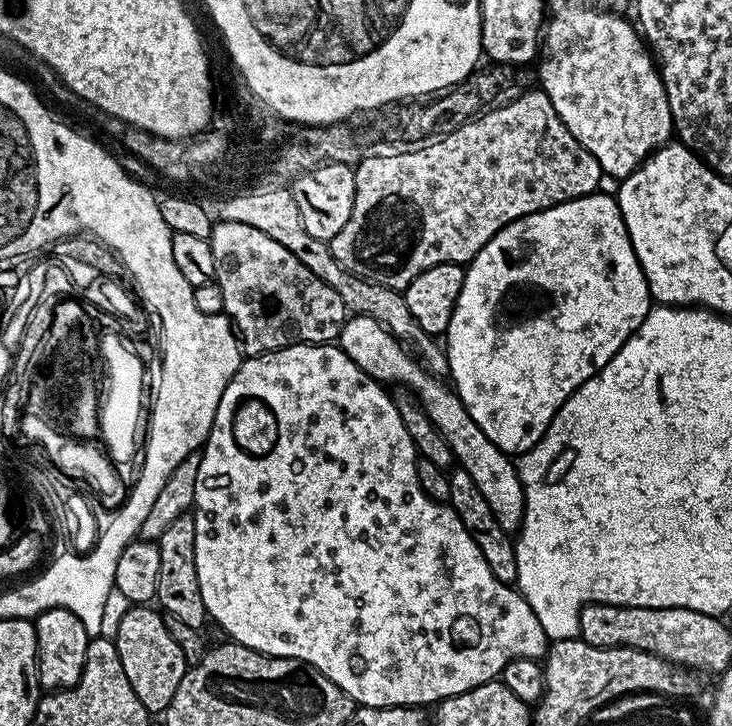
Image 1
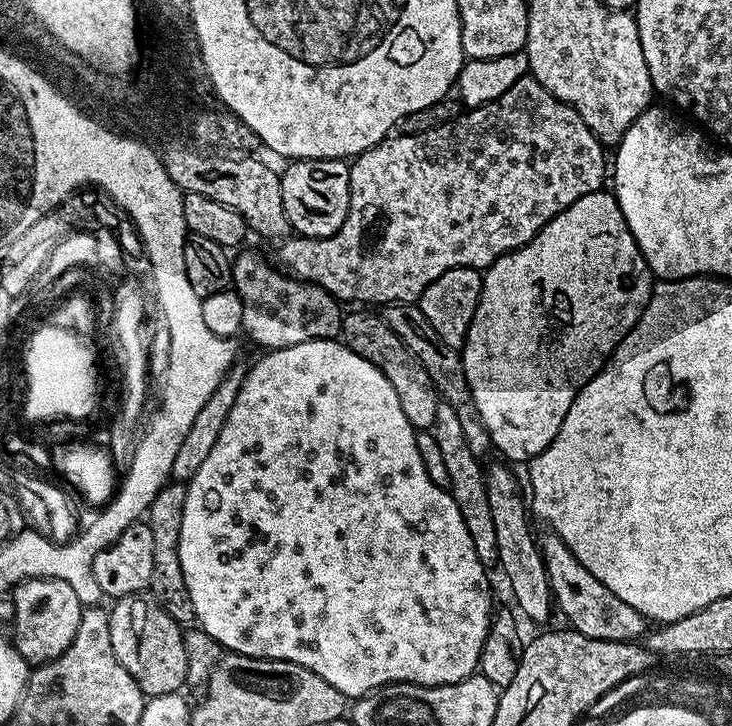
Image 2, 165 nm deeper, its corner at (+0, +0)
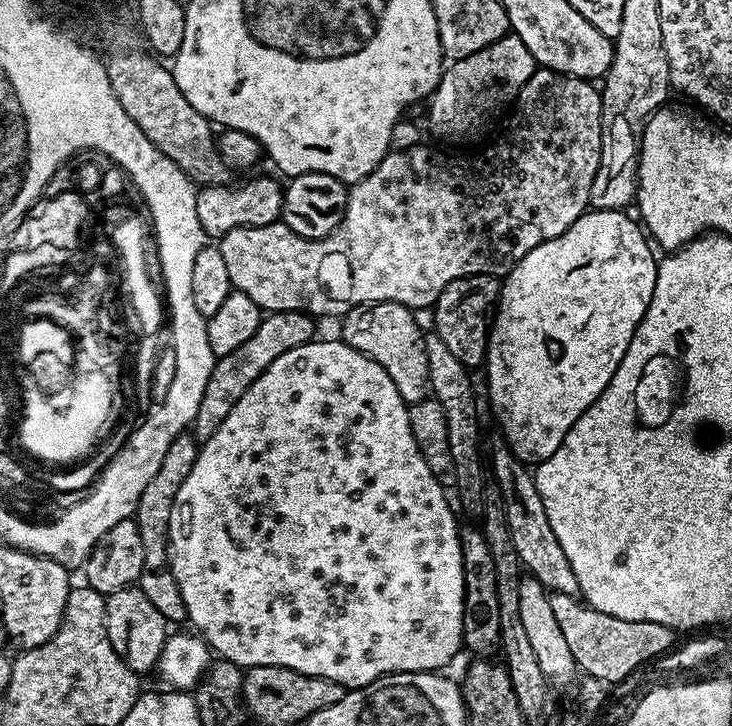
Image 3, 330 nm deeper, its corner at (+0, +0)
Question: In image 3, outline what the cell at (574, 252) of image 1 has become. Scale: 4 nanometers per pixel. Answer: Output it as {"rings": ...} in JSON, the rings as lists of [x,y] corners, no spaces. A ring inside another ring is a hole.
{"rings":[[[592,208],[584,212],[576,219],[574,226],[567,228],[558,238],[550,238],[534,246],[534,250],[530,250],[530,254],[526,254],[517,264],[513,264],[512,269],[503,277],[500,299],[488,333],[486,361],[488,400],[492,403],[492,412],[496,415],[501,430],[504,431],[503,443],[519,460],[529,466],[541,464],[543,460],[550,458],[550,454],[554,454],[554,450],[562,446],[562,438],[566,438],[570,426],[574,426],[574,422],[578,422],[578,418],[582,418],[582,414],[586,414],[588,407],[600,397],[602,390],[610,386],[610,378],[614,378],[614,370],[618,370],[618,362],[622,362],[622,354],[626,354],[630,346],[630,338],[634,338],[634,330],[638,330],[638,322],[642,322],[650,306],[650,298],[654,298],[658,256],[652,253],[653,245],[645,229],[635,219],[632,221],[628,214],[624,210],[602,210],[601,208]]]}

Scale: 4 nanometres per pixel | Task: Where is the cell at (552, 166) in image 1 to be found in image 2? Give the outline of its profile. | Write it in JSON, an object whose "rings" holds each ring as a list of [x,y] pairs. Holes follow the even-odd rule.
{"rings":[[[530,74],[520,76],[506,94],[494,98],[494,102],[486,102],[477,108],[468,108],[461,111],[455,120],[447,120],[445,124],[437,124],[435,128],[425,132],[416,132],[412,136],[403,134],[389,135],[381,144],[375,144],[372,148],[367,148],[359,156],[351,161],[348,173],[350,174],[350,202],[348,203],[348,213],[342,222],[342,226],[333,236],[323,238],[305,238],[299,234],[285,239],[279,245],[279,263],[297,280],[304,280],[308,284],[317,284],[319,288],[325,288],[330,295],[336,297],[337,301],[357,300],[360,306],[383,306],[385,304],[410,304],[419,301],[422,290],[438,278],[438,274],[446,274],[446,270],[455,268],[478,268],[486,270],[497,260],[499,256],[505,256],[507,252],[522,247],[530,238],[534,238],[537,232],[550,222],[562,210],[566,210],[578,198],[582,198],[591,192],[601,191],[606,184],[606,164],[604,168],[605,145],[601,144],[578,118],[578,114],[569,104],[563,104],[546,86],[542,86]]]}

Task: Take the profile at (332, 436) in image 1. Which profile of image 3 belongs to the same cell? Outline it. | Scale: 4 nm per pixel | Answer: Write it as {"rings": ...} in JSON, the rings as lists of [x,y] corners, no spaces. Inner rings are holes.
{"rings":[[[317,338],[311,344],[303,344],[294,350],[286,350],[282,358],[274,358],[267,370],[260,375],[238,398],[234,410],[226,414],[226,422],[218,426],[214,438],[203,441],[200,444],[200,453],[194,462],[194,466],[187,476],[186,482],[182,482],[182,490],[178,490],[178,498],[174,498],[174,510],[170,510],[170,567],[174,578],[178,582],[178,590],[182,590],[182,602],[186,602],[188,620],[191,627],[202,637],[205,644],[219,659],[229,660],[237,664],[241,670],[257,668],[258,666],[278,666],[279,668],[292,668],[295,672],[301,672],[307,676],[321,676],[327,680],[333,680],[343,684],[345,689],[361,688],[378,678],[388,676],[392,672],[440,672],[459,652],[462,652],[464,635],[462,634],[462,614],[464,613],[464,575],[462,574],[462,546],[460,545],[461,525],[456,524],[456,516],[448,505],[446,489],[440,485],[438,478],[430,474],[430,466],[426,466],[426,458],[418,450],[418,442],[414,442],[414,434],[410,434],[410,418],[408,417],[408,405],[398,394],[394,382],[390,382],[390,374],[378,362],[366,358],[358,350],[344,343],[343,339],[323,340]]]}

